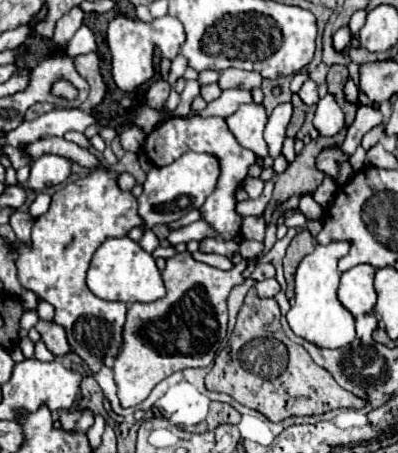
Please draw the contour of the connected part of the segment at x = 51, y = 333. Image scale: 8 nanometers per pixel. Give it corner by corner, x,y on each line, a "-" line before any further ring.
38,321
36,323
36,331
42,335
42,341
46,343
46,347
56,355
62,357
66,353
70,353
70,345
66,341
66,331
56,325
54,321

